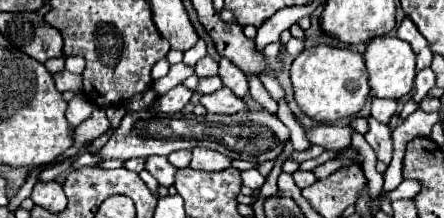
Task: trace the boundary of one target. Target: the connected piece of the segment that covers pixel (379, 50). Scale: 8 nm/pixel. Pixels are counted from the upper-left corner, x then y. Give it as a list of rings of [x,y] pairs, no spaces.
[[[380,36],[368,44],[364,60],[370,74],[370,88],[376,98],[400,100],[412,90],[416,78],[416,56],[404,40],[394,36]]]

